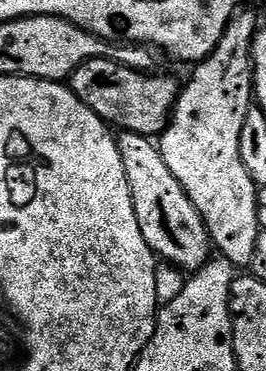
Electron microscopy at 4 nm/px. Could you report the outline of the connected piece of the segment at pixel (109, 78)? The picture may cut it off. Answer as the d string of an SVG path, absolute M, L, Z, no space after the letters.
M98 58L78 66L67 84L99 119L114 129L157 138L169 125L179 95L179 84L165 75L136 72L112 58Z

